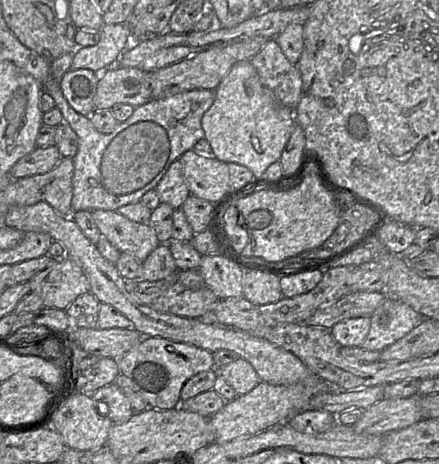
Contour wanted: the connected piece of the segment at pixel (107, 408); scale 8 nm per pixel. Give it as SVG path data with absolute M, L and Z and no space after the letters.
M115 383L99 388L91 398L98 406L98 412L107 416L113 424L125 423L134 414L129 399Z

